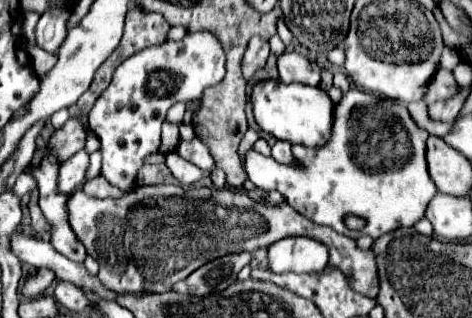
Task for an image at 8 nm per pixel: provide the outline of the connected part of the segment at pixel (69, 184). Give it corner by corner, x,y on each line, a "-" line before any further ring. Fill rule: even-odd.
80,150
80,152
74,154
70,160
66,160
66,162
60,166
58,192
68,196
68,194
72,194
78,186
82,186
86,166
88,166
88,154
86,154
84,150

